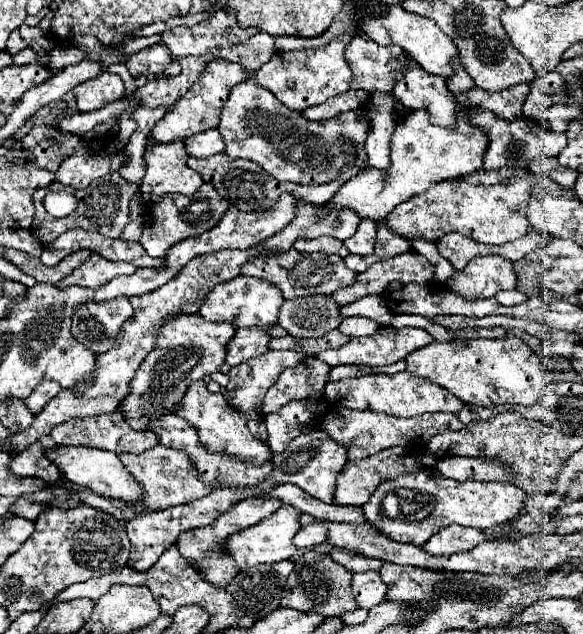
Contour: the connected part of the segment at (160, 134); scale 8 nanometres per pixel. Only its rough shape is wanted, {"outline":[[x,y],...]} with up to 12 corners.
{"outline":[[209,63],[175,111],[151,129],[173,143],[217,127],[233,85],[247,79],[237,63]]}

